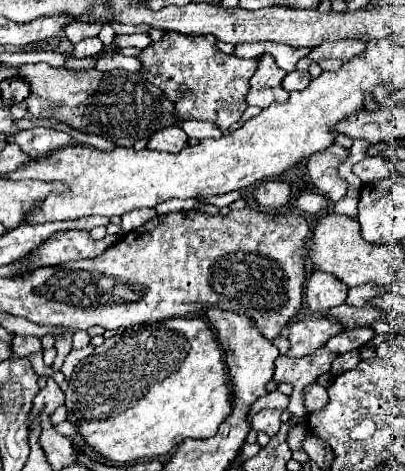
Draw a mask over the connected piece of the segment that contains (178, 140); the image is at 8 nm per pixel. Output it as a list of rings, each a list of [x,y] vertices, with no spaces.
[[[173,126],[173,128],[167,128],[167,130],[159,130],[151,136],[147,148],[149,150],[159,150],[159,152],[179,152],[181,148],[185,148],[189,142],[187,134],[179,128],[179,126]]]

